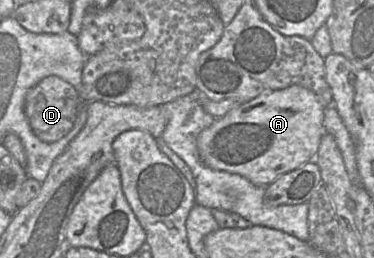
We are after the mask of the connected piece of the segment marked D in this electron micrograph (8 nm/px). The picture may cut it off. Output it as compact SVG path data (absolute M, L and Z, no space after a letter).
M47 76L28 91L24 111L34 134L43 142L53 143L70 132L81 103L78 91L71 84L57 76Z

